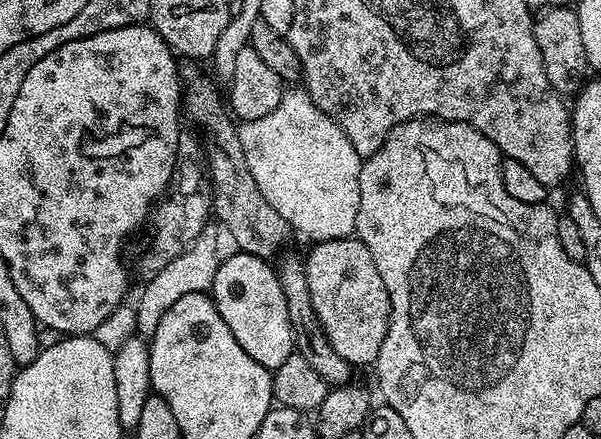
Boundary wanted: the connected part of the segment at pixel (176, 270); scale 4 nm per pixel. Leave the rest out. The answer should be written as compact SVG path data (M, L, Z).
M209 224L202 228L198 240L194 240L194 244L190 244L190 248L186 248L186 252L182 252L182 256L170 260L170 264L166 264L166 268L162 268L162 272L158 272L156 278L151 278L148 282L143 283L144 291L141 292L140 299L134 302L137 314L135 331L137 335L148 340L152 339L156 335L156 329L162 316L166 316L166 312L170 312L170 308L174 308L174 304L178 304L178 300L182 300L182 296L190 296L190 292L203 294L211 291L212 281L222 261L218 256L220 229L221 227L216 224Z

